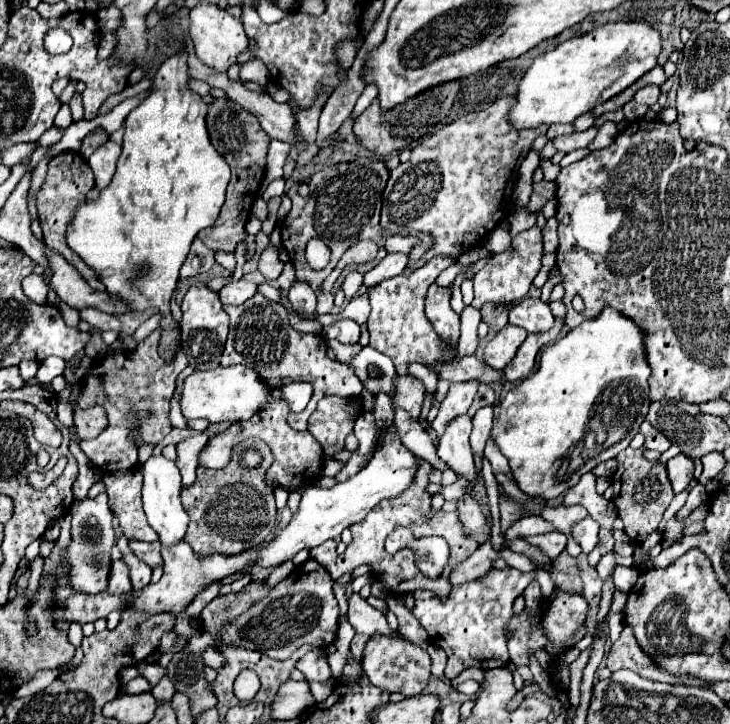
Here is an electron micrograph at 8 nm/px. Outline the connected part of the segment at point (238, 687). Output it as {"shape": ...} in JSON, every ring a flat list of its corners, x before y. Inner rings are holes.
{"shape":[[244,669,238,679,234,681,234,695,240,699,240,701,252,701,254,695,258,693,260,689,260,679,256,677,254,671,250,669]]}

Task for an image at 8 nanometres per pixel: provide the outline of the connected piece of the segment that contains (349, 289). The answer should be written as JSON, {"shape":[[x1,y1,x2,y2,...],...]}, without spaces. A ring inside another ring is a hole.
{"shape":[[350,271,348,275,346,275,346,279,344,279,344,285,342,285,342,289,344,289,344,293,346,293,346,299,352,299,358,291,360,291,360,287,362,287,362,273,358,273,358,271]]}

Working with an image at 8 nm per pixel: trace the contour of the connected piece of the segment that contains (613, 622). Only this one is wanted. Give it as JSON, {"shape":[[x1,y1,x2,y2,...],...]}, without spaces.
{"shape":[[612,613,608,617,608,637,610,637,610,641,616,641,620,637,622,629,624,629,624,617,622,617,622,613]]}

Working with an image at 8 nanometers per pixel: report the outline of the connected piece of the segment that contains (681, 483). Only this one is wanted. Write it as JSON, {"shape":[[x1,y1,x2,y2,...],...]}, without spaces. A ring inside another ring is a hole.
{"shape":[[684,453,676,455,674,459,670,459,666,463,668,467,668,477,672,481,672,489,674,493,680,493,688,487,688,483,692,481,692,473,694,473,694,463,690,457,686,457]]}

